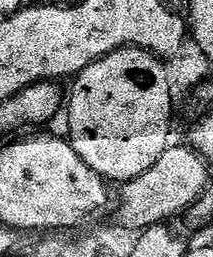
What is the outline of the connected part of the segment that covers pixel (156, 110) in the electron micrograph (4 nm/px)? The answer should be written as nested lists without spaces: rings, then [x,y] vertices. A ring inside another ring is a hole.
[[[127,48],[105,54],[99,62],[84,68],[73,79],[74,91],[68,94],[68,114],[70,110],[70,147],[110,184],[130,182],[136,176],[144,176],[160,156],[172,144],[170,121],[174,118],[176,100],[169,92],[169,72],[167,63],[148,50]]]

